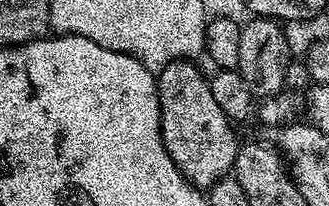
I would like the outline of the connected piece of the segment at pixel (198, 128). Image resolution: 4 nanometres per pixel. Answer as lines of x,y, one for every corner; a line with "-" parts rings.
187,58
167,64
167,68
156,75
157,91
161,105
161,135
167,152
189,183
208,188
232,171
239,141
233,131
234,123
215,101
207,74
197,65
196,61

